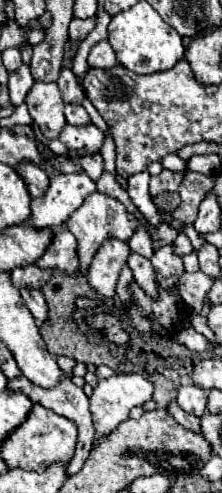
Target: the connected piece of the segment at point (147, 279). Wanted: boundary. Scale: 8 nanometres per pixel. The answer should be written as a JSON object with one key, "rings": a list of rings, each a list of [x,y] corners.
{"rings":[[[129,252],[127,264],[129,264],[131,270],[133,270],[135,282],[137,282],[147,294],[151,294],[151,296],[155,298],[155,296],[157,296],[157,275],[151,260],[143,258],[143,256],[137,254],[137,252]]]}

